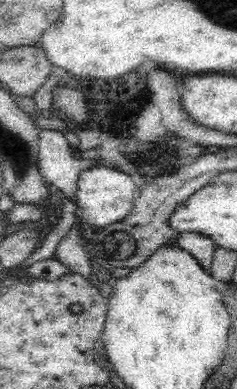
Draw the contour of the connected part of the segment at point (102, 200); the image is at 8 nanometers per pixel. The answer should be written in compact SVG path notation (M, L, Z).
M95 166L84 170L78 176L75 202L83 208L82 218L85 222L104 227L125 218L131 212L140 191L141 187L135 185L131 176L125 171Z

